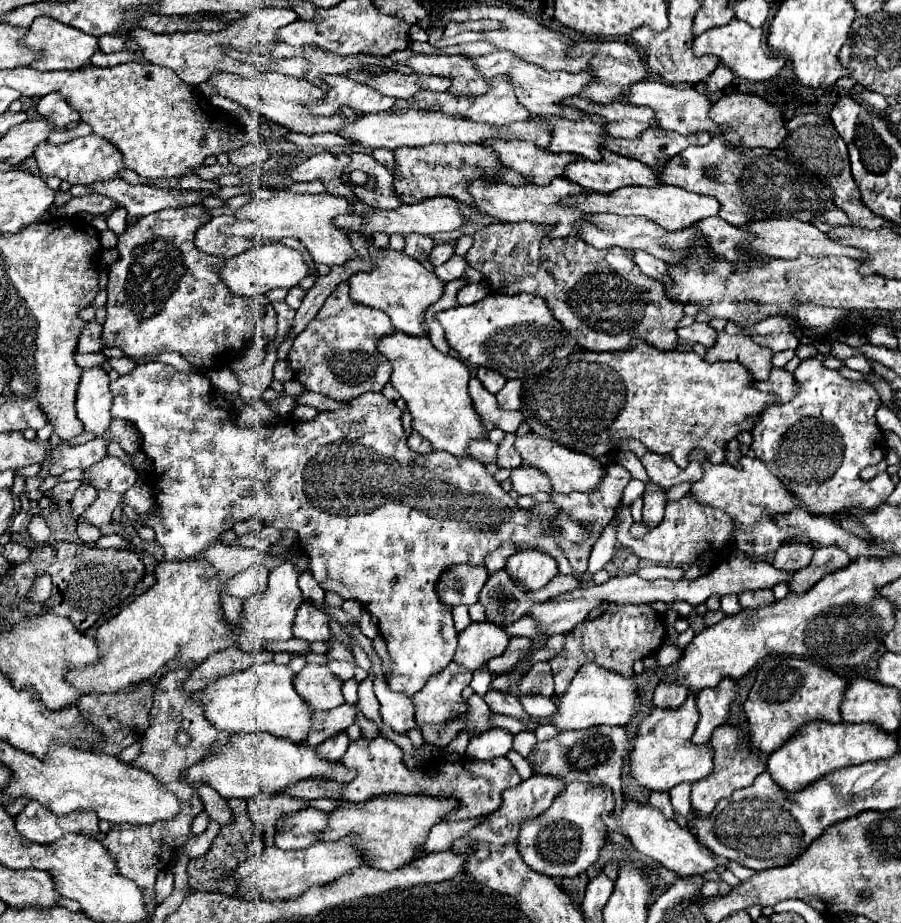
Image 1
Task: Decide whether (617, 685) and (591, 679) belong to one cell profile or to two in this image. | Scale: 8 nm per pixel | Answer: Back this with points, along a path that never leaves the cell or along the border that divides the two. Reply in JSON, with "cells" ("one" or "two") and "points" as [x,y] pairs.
{"cells":"one","points":[[616,685]]}

